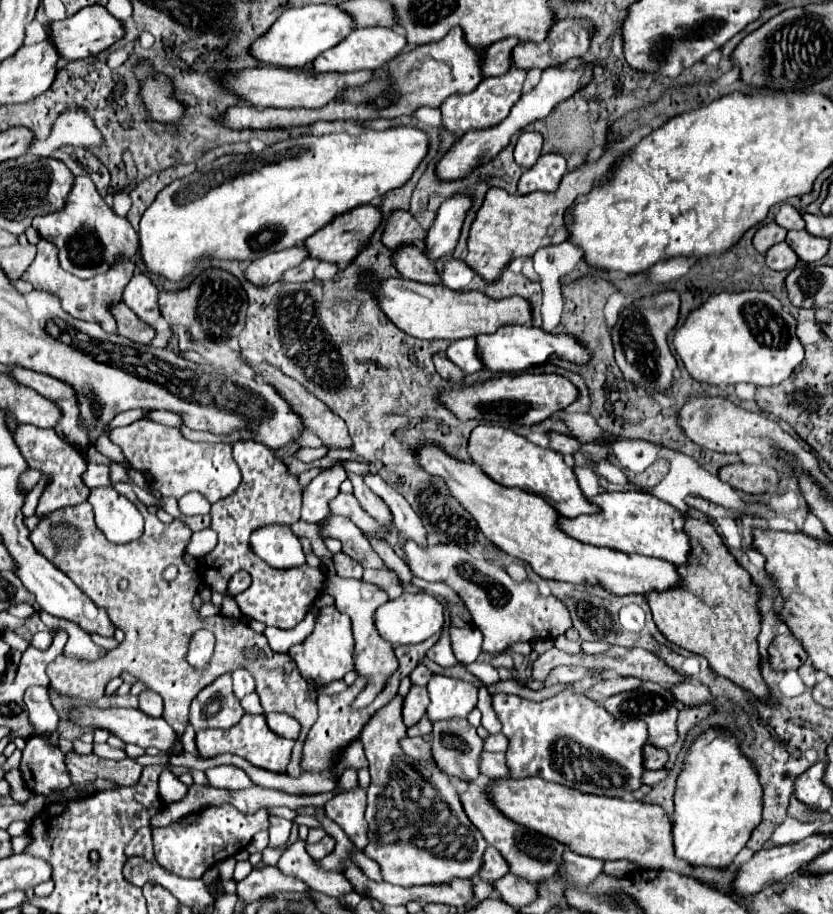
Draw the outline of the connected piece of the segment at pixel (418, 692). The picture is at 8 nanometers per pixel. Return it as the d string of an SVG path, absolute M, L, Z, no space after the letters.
M412 686L408 696L404 698L404 708L402 708L402 718L406 726L414 726L424 714L430 704L428 692L422 686Z

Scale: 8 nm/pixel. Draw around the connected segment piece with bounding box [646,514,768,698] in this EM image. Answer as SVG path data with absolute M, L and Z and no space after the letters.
M690 514L684 516L684 532L690 538L690 558L676 568L680 576L678 586L646 594L654 622L668 640L704 656L716 674L760 698L768 698L768 688L758 666L756 636L760 632L760 616L754 606L758 600L758 586L754 586L750 574L738 566L710 522Z

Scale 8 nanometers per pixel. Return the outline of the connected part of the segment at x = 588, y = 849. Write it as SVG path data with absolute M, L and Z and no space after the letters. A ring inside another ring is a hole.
M530 776L530 778L500 778L500 780L490 780L488 782L488 796L494 802L494 806L512 822L530 828L542 836L554 838L558 842L562 842L564 846L568 846L572 852L582 854L582 856L590 856L590 858L598 858L598 860L632 860L644 868L656 868L656 870L676 870L688 876L694 876L706 884L712 882L720 882L724 886L726 892L730 892L730 880L734 878L734 874L728 872L710 872L710 868L702 868L702 872L694 872L692 868L688 868L686 862L678 860L674 856L674 846L672 846L672 836L670 836L670 818L666 816L666 812L660 806L650 806L650 804L642 804L638 800L614 800L608 796L594 796L594 794L584 794L578 792L574 788L556 784L556 782L548 782L542 780L538 776Z

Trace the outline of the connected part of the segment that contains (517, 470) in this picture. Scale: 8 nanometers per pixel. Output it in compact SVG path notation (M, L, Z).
M476 426L470 434L468 442L470 458L498 484L502 486L518 486L526 492L534 492L544 500L550 500L550 506L566 518L576 518L580 514L594 514L598 508L590 506L584 498L572 468L564 462L564 456L550 450L540 448L528 442L524 436L514 434L502 426Z

